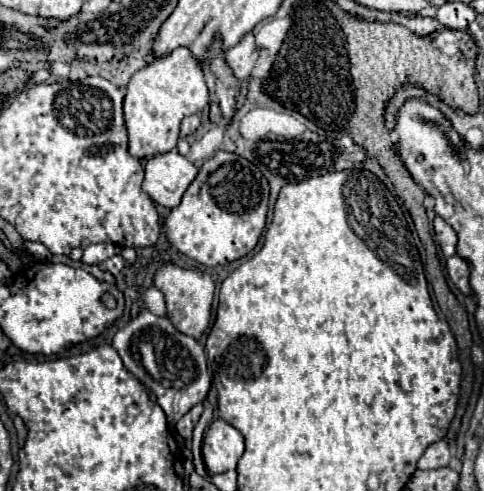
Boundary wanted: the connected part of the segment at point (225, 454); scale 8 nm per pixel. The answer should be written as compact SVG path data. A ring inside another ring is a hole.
M214 420L204 432L202 458L208 474L234 470L238 458L244 454L244 436L224 420Z

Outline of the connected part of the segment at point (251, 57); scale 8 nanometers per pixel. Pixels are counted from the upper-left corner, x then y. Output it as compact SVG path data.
M246 34L234 48L230 48L226 54L226 64L230 66L232 74L238 80L246 80L252 74L252 68L256 64L258 52L256 52L256 42L252 34Z

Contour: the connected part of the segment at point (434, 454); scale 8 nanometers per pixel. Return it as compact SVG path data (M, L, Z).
M438 440L434 444L428 446L428 450L422 454L422 458L418 460L418 468L420 470L432 470L432 468L440 468L440 466L448 466L452 458L452 448L448 440Z

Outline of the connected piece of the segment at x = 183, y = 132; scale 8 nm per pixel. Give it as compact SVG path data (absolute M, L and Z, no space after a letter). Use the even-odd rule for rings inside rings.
M196 114L186 116L186 118L182 120L182 126L180 126L180 136L182 136L182 138L186 138L186 136L194 134L198 126L200 126L200 116L196 116Z

